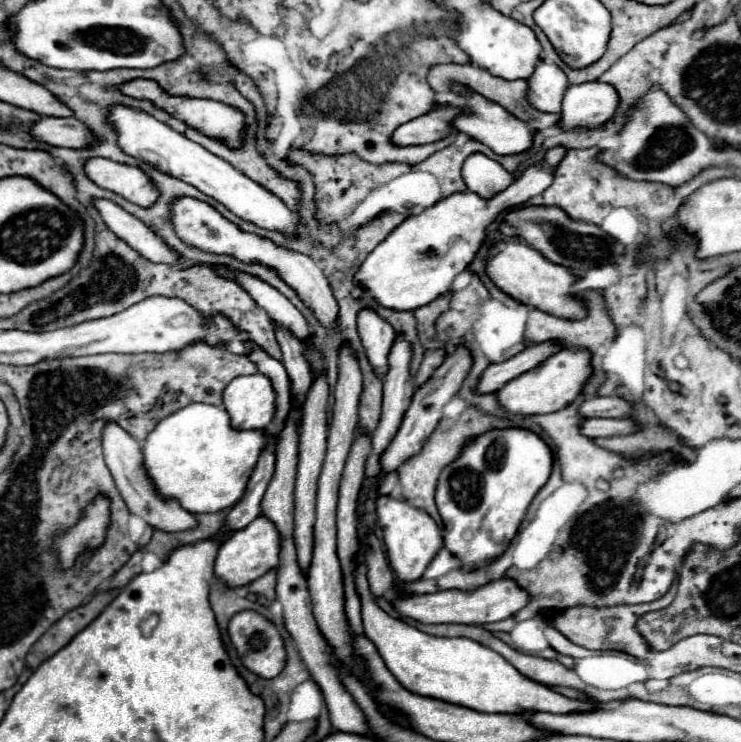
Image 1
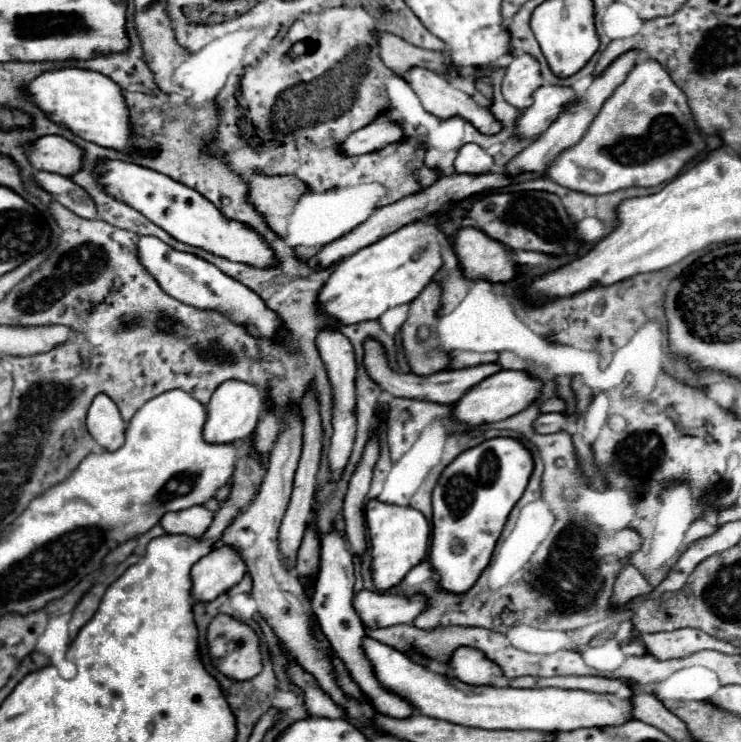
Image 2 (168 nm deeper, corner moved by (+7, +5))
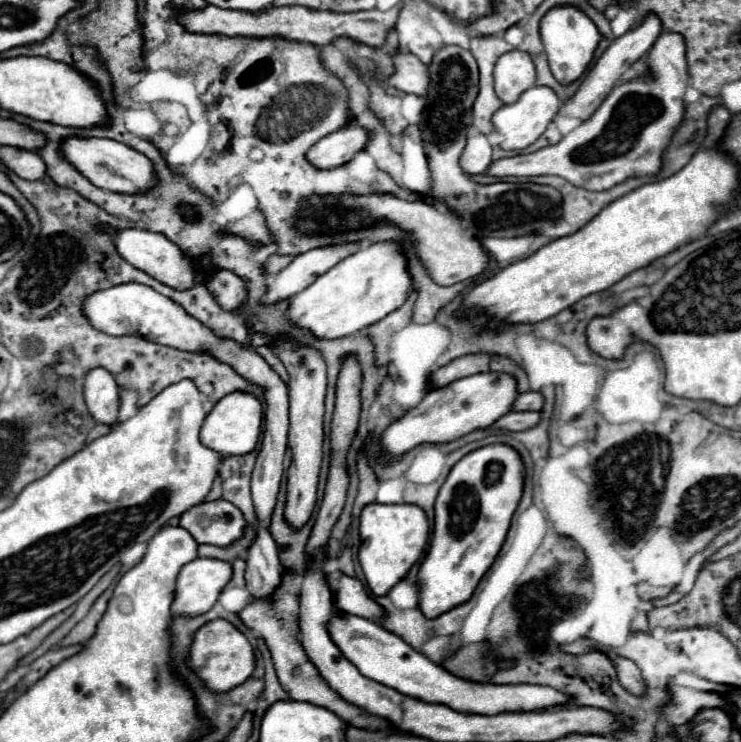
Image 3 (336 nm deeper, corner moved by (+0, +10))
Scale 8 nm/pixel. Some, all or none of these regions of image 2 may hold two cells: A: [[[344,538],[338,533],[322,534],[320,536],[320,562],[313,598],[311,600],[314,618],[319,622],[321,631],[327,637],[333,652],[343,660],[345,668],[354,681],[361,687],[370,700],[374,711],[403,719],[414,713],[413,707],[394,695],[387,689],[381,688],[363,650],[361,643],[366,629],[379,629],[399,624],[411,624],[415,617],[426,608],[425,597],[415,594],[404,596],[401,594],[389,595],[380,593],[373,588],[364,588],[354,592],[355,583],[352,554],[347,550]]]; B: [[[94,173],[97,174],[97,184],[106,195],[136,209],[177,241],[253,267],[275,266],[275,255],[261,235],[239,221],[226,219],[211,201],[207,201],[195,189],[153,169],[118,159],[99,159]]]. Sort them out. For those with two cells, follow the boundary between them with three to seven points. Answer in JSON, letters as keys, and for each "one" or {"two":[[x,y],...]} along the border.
{"A":{"two":[[354,592],[351,600],[352,608],[362,625],[366,628]]},"B":"one"}

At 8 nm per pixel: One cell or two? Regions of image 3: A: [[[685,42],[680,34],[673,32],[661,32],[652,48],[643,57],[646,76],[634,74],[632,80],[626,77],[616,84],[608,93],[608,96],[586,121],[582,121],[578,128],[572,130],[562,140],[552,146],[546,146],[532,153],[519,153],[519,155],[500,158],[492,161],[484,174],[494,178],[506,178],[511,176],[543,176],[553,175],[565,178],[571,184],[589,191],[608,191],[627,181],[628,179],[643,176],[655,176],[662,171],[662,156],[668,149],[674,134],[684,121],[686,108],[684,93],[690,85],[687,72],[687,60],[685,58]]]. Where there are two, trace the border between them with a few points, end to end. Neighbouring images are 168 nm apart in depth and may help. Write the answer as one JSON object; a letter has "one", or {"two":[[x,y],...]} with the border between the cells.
{"A":"one"}

